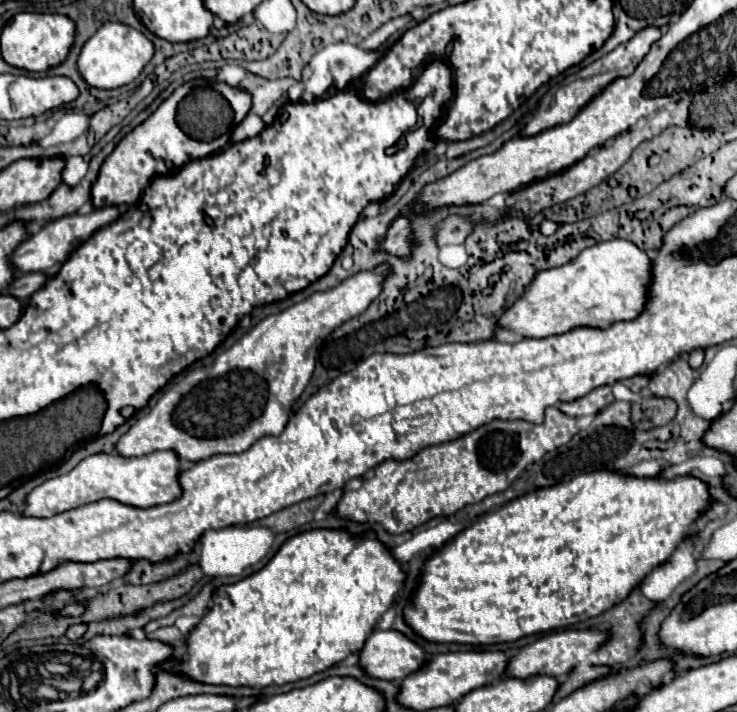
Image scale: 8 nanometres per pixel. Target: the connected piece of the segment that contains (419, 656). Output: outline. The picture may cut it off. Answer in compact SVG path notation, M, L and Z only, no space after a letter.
M374 630L360 652L360 666L374 678L402 682L428 658L428 652L402 632Z

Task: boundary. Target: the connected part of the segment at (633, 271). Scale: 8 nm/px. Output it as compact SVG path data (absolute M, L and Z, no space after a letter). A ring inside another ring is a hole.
M608 240L586 248L576 260L538 272L524 296L508 308L500 326L524 338L566 334L576 326L608 328L612 322L634 320L644 312L652 286L652 258L628 240Z

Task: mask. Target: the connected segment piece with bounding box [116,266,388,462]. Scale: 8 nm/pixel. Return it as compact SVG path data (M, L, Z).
M380 266L374 272L358 272L356 276L350 276L348 280L338 284L336 288L330 288L326 292L314 292L304 302L294 304L280 314L266 316L252 330L248 330L248 334L244 334L242 340L218 354L214 358L214 364L190 368L180 384L174 384L146 416L132 424L132 428L118 440L116 452L128 458L144 456L156 450L174 450L180 460L198 462L216 454L244 452L258 438L268 434L278 436L288 424L292 406L304 392L314 372L318 346L336 326L362 314L368 308L368 304L380 294L380 282L386 272L386 266Z

